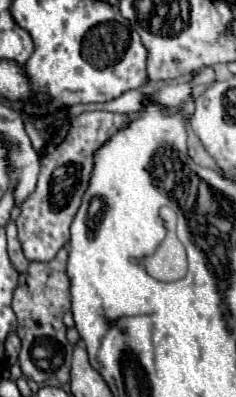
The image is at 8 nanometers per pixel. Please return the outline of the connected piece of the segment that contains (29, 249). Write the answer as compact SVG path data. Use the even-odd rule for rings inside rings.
M82 112L80 116L72 118L68 126L62 126L50 142L50 146L44 148L40 156L40 176L36 190L22 202L22 212L16 220L18 240L28 260L50 262L56 256L56 252L68 244L72 218L76 216L80 198L88 188L88 178L92 172L92 154L112 134L116 134L116 130L124 126L124 122L128 122L128 116L116 112Z

